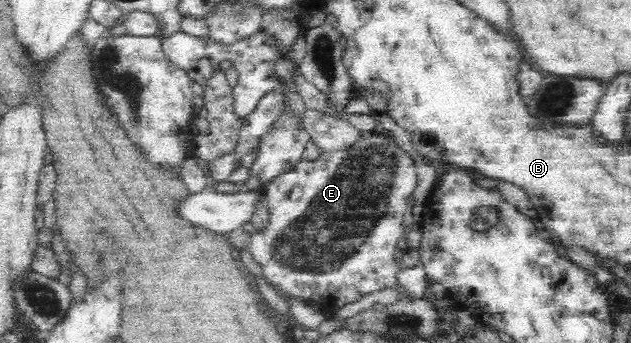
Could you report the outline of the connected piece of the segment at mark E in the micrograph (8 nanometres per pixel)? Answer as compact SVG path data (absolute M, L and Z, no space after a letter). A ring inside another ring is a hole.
M377 132L365 133L365 136L350 148L336 152L323 152L313 161L301 159L291 170L276 176L262 190L268 207L269 223L267 227L250 234L249 242L247 242L253 260L261 267L262 276L287 297L309 305L315 305L327 313L334 313L341 306L359 300L364 294L371 294L376 290L392 290L398 282L395 276L401 269L393 254L397 250L397 242L404 238L405 234L403 222L405 222L404 213L408 208L407 198L413 194L417 182L416 160L417 157L413 153L407 154L399 148L394 143L392 136L384 137Z

